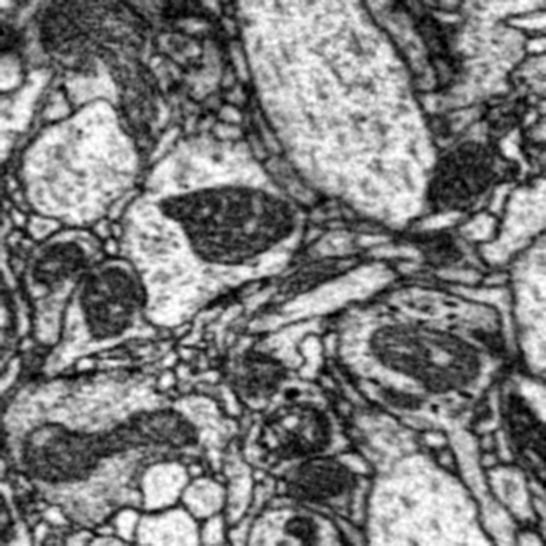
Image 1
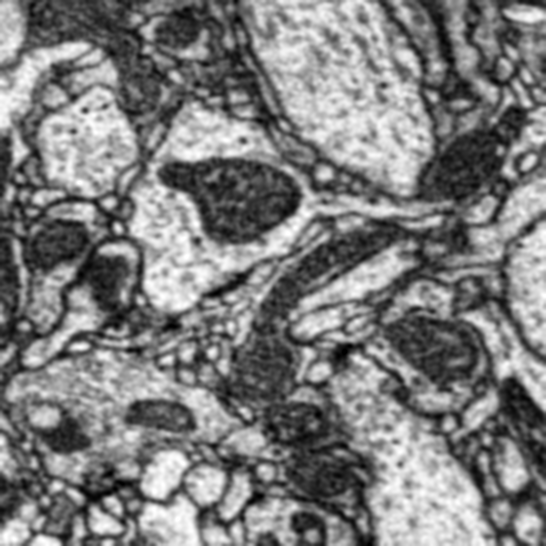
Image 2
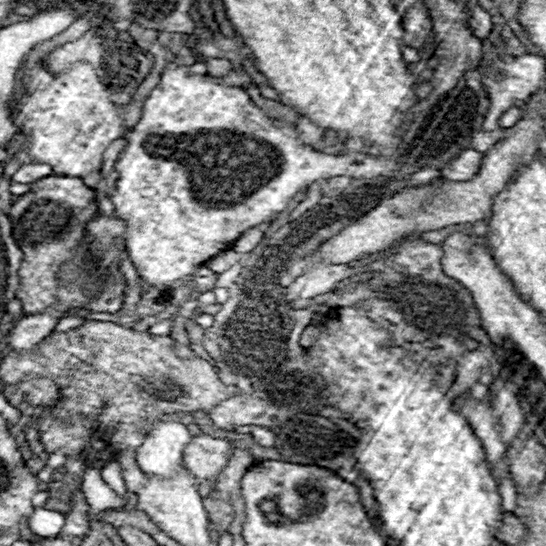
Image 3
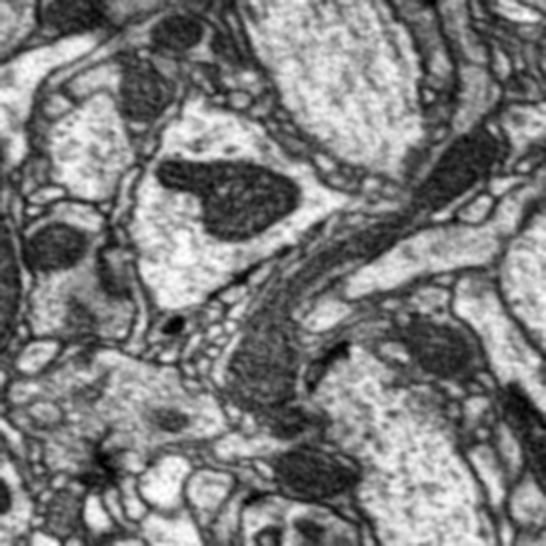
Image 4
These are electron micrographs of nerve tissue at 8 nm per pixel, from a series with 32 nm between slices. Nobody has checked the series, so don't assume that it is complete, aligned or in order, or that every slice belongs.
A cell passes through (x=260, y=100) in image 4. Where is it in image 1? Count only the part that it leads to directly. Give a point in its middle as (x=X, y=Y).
(x=224, y=131)

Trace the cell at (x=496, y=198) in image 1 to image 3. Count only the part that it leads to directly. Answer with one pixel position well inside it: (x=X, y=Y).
(x=509, y=84)

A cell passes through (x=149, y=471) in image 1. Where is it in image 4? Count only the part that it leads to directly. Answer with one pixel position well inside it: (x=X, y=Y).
(x=163, y=487)

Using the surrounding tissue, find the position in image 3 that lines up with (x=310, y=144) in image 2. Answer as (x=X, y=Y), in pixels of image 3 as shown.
(x=292, y=108)

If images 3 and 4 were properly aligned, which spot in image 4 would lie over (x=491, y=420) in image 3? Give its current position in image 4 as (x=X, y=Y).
(x=493, y=465)

